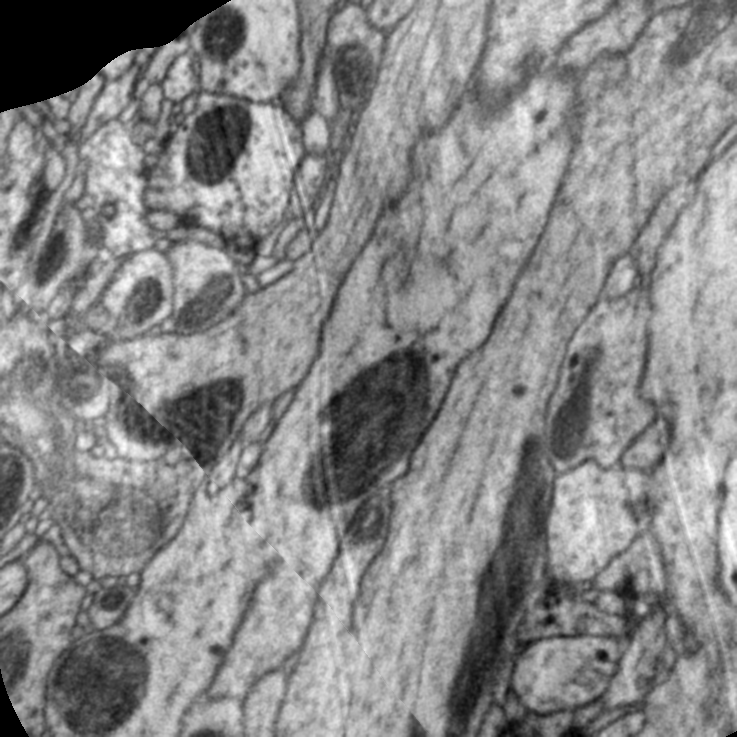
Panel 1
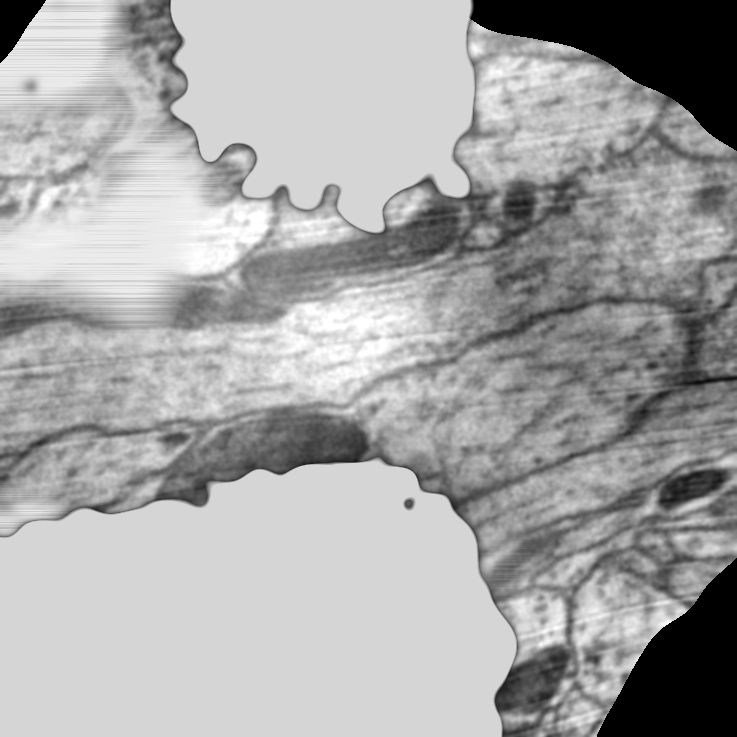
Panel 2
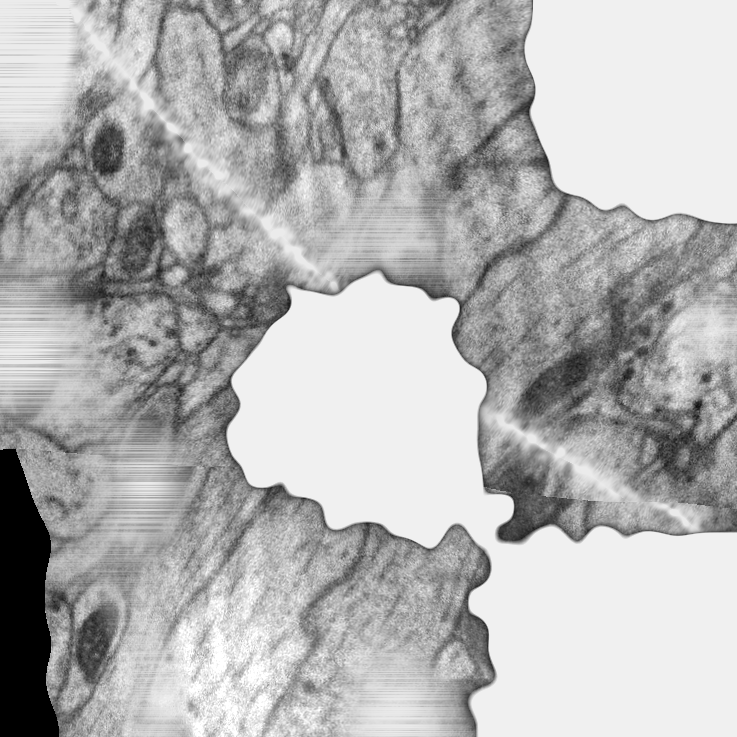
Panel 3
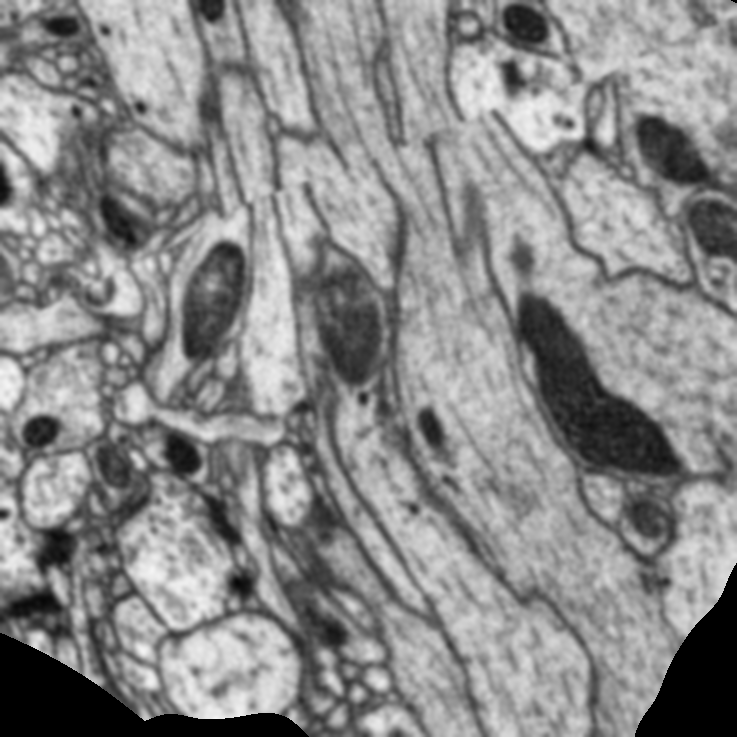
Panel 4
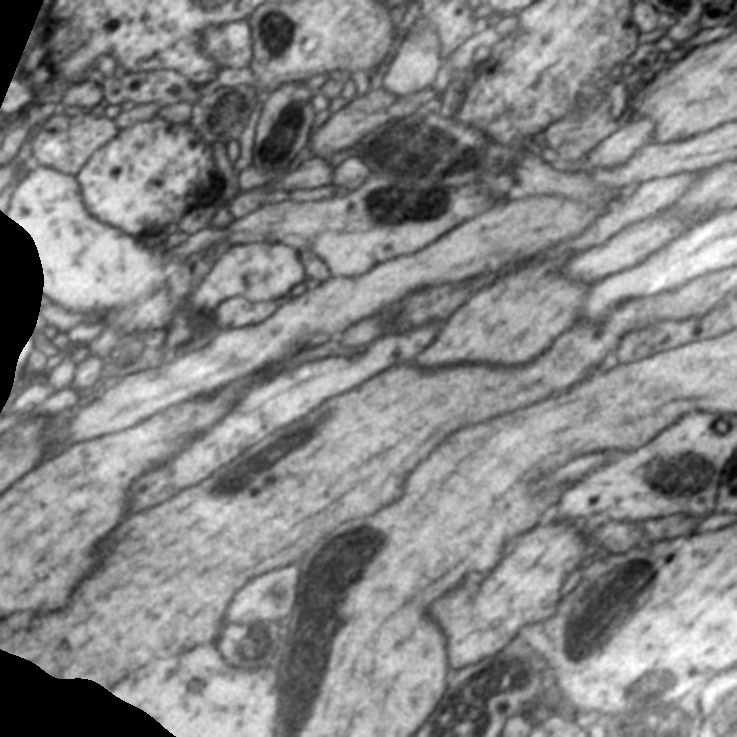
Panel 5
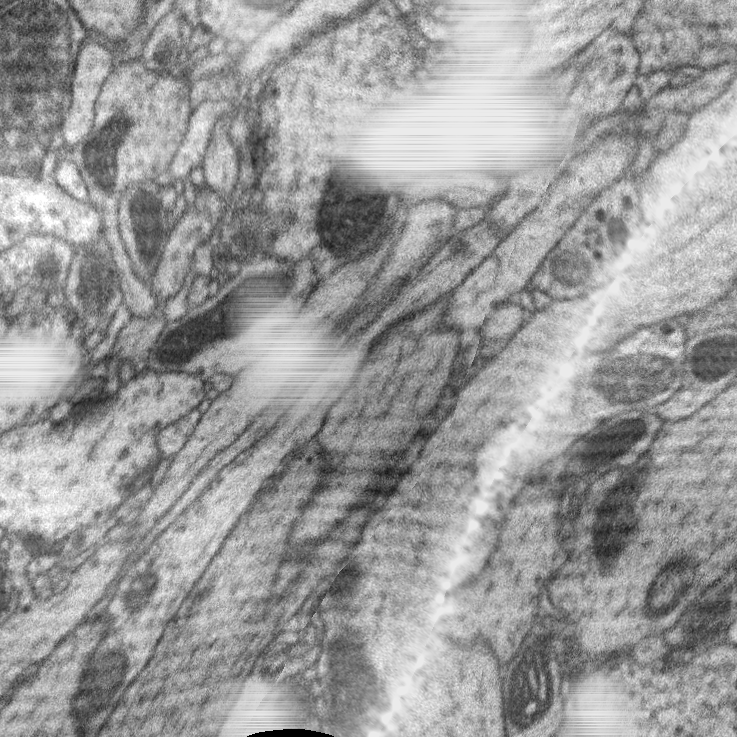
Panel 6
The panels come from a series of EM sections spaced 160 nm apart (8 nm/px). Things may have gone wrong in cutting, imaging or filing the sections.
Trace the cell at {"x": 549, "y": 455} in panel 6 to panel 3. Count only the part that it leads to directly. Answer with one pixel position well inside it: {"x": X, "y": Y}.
{"x": 696, "y": 371}

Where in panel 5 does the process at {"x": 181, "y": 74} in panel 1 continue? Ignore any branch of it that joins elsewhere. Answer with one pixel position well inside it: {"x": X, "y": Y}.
{"x": 65, "y": 144}

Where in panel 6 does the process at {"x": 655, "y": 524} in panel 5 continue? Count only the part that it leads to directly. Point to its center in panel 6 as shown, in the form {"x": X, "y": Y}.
{"x": 716, "y": 356}

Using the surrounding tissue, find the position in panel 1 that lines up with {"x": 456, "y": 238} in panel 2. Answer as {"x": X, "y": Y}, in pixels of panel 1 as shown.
{"x": 620, "y": 285}

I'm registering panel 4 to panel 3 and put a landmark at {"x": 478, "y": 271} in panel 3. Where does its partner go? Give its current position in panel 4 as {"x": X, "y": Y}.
{"x": 358, "y": 198}

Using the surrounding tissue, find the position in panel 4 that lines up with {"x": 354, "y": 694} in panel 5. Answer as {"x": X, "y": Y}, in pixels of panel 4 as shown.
{"x": 724, "y": 423}

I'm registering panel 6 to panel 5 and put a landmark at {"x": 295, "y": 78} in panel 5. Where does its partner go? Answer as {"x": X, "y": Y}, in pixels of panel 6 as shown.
{"x": 130, "y": 195}

